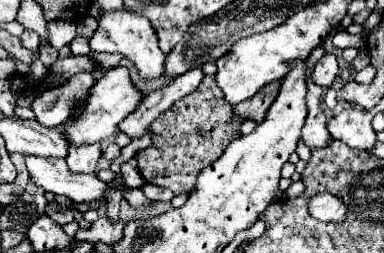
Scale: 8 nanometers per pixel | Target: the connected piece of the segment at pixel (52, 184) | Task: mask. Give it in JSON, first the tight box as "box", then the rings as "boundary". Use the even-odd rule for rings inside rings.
{"box":[25,155,109,203],"boundary":[[[25,155],[25,165],[29,171],[29,179],[35,185],[55,195],[65,195],[75,203],[101,199],[105,189],[109,187],[107,183],[99,181],[95,173],[71,173],[65,159],[43,159],[35,155]]]}

